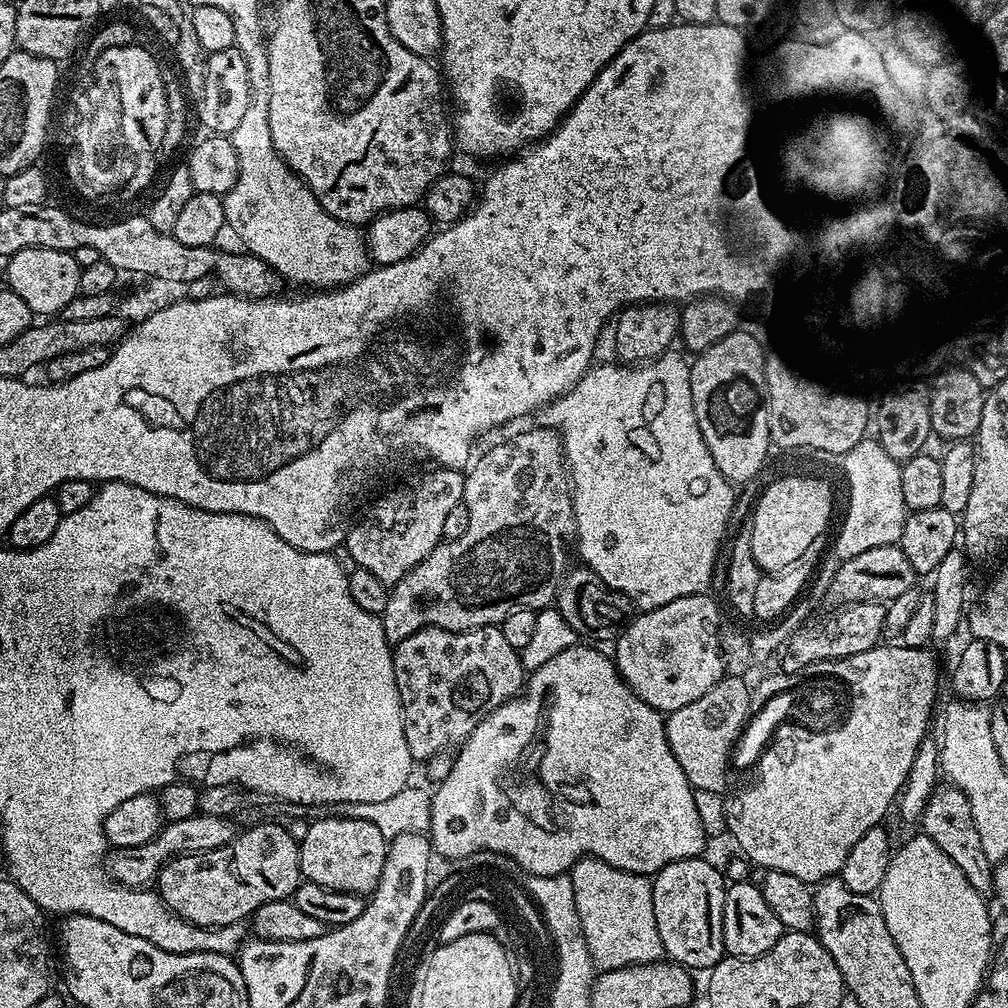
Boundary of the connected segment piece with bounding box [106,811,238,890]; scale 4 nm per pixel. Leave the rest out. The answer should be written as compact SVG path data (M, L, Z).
M199 811L195 816L184 818L181 821L165 823L161 827L160 833L150 842L146 842L142 846L115 849L107 857L106 871L117 884L125 884L127 888L147 889L155 881L160 867L173 856L209 852L229 844L238 834L238 828L235 828L232 823L233 821L229 817L218 818L210 814L202 814Z

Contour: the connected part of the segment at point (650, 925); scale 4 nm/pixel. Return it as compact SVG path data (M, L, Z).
M583 856L570 870L572 886L574 888L574 906L578 910L578 922L582 934L586 938L586 946L590 950L590 958L597 969L607 970L609 968L629 968L632 964L654 964L665 959L666 953L662 946L662 938L658 934L658 922L654 922L654 894L652 893L652 880L642 874L634 874L626 870L618 870L606 862L602 862L593 856Z

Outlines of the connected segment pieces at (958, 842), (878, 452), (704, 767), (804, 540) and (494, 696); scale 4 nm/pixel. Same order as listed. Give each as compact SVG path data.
M951 786L936 787L926 802L924 815L918 824L924 827L923 835L933 840L938 850L942 850L942 854L946 854L946 858L950 858L950 862L966 874L970 886L974 886L980 896L988 898L993 895L994 864L986 858L986 850L982 850L982 841L978 839L978 829L974 826L974 814L970 814L970 802L966 802L966 794L962 794L962 790Z
M865 438L842 457L844 476L848 479L848 513L836 536L837 561L843 562L866 550L896 544L902 534L906 509L902 498L901 465L886 450L879 439Z
M726 674L714 686L710 686L702 698L694 698L694 702L682 706L682 710L667 713L664 729L670 750L674 758L678 758L678 766L686 770L686 778L693 788L721 794L729 791L728 763L732 760L732 747L739 742L744 723L750 720L753 712L749 681L743 676Z
M784 476L776 480L760 496L756 509L752 512L750 527L750 550L754 552L754 562L760 567L761 573L781 572L790 562L796 561L806 551L810 542L820 540L828 528L828 519L832 516L832 488L824 480L816 476Z
M499 627L471 628L468 632L448 632L444 628L423 628L401 644L392 653L394 678L400 695L400 709L404 715L404 733L413 761L428 760L447 748L455 749L475 730L482 717L507 700L519 696L526 673L521 653L506 642Z

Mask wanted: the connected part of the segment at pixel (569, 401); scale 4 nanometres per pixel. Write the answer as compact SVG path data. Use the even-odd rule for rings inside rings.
M673 354L656 357L655 360L625 366L620 362L600 364L589 367L572 388L561 394L557 400L539 409L539 423L552 428L560 436L565 465L570 469L570 489L572 492L572 510L576 519L575 539L580 539L580 556L586 567L606 586L621 592L627 600L640 610L651 610L658 606L666 606L666 602L674 602L674 598L698 596L709 591L708 583L712 580L712 567L716 564L716 551L720 548L720 539L728 528L728 519L732 516L732 507L736 504L733 485L714 466L714 458L710 458L710 450L702 438L702 430L698 430L698 422L692 413L690 398L689 365L683 364Z

